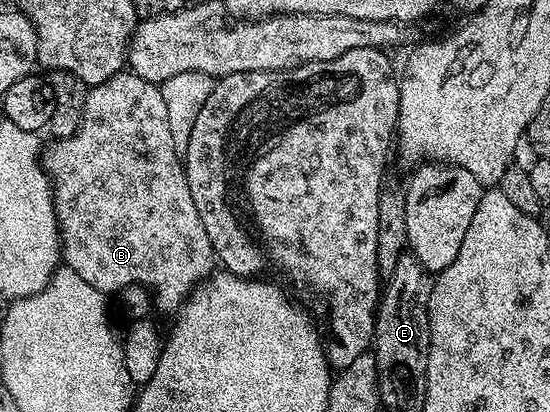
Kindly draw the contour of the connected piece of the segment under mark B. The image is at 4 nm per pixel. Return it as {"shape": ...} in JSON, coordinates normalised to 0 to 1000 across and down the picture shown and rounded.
{"shape":[[[224,175],[189,194],[189,204],[162,211],[145,311],[131,330],[91,345],[76,367],[76,403],[98,456],[98,512],[105,536],[105,575],[113,583],[111,633],[125,646],[131,660],[138,660],[138,670],[145,670],[153,689],[167,689],[167,699],[187,709],[218,709],[229,694],[267,694],[280,716],[280,752],[296,752],[298,760],[315,765],[331,750],[331,740],[362,684],[382,672],[393,646],[391,612],[380,587],[378,566],[371,558],[371,544],[365,541],[364,515],[356,515],[333,386],[320,369],[320,350],[313,350],[313,318],[305,313],[305,252],[298,252],[295,221],[282,201],[240,175]]]}

